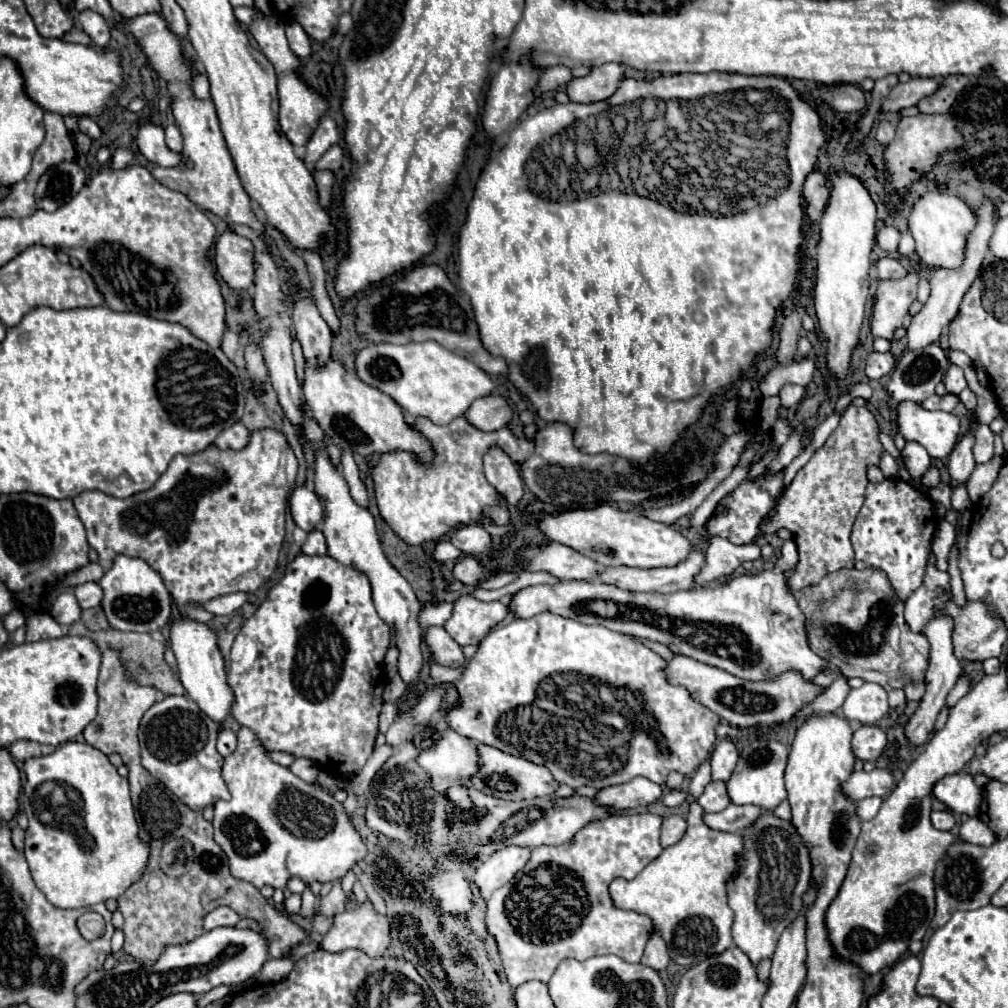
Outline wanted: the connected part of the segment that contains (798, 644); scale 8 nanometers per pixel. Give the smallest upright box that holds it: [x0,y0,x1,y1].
[513,540,827,680]

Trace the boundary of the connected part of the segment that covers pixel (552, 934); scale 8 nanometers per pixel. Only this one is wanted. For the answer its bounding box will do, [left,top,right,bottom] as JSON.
[487,812,663,986]

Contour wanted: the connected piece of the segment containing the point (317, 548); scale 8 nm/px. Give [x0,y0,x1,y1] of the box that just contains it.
[303,530,327,556]

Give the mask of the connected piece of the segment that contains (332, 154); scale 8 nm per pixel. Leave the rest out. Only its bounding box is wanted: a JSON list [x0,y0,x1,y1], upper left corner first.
[315,146,343,172]

